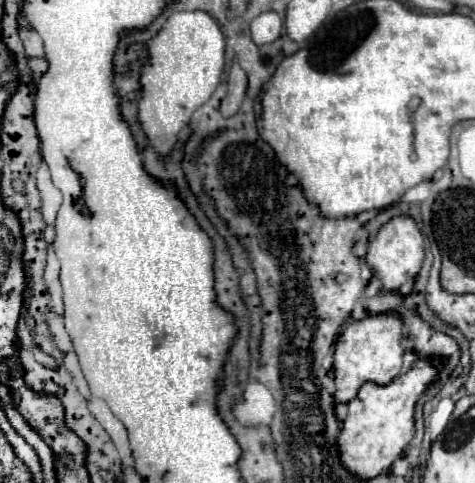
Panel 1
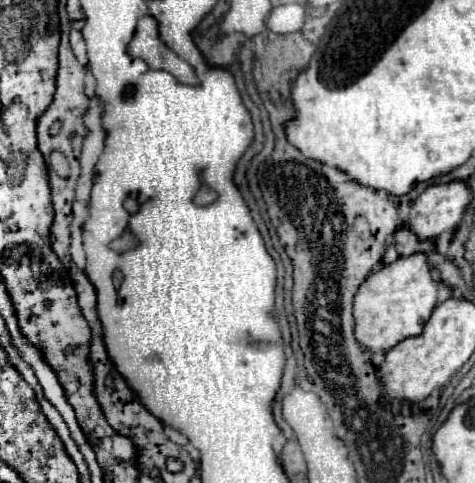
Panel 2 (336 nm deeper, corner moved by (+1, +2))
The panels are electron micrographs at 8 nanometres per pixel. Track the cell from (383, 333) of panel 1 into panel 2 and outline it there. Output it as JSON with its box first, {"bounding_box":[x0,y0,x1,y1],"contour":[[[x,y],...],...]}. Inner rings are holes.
{"bounding_box":[353,253,437,355],"contour":[[[423,253],[399,257],[395,263],[371,273],[359,287],[353,301],[355,339],[371,355],[387,353],[403,339],[421,335],[425,323],[429,321],[429,315],[435,309],[435,303],[437,285],[429,275],[427,257]]]}

